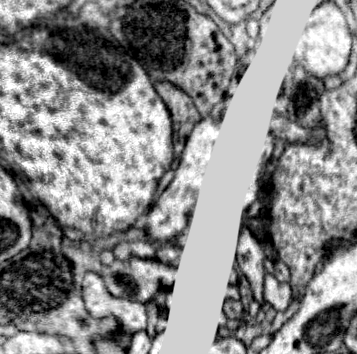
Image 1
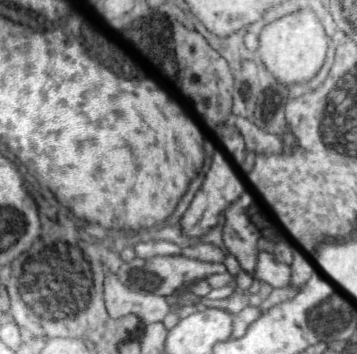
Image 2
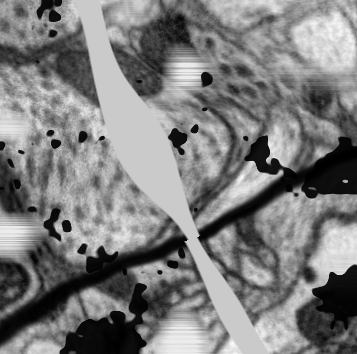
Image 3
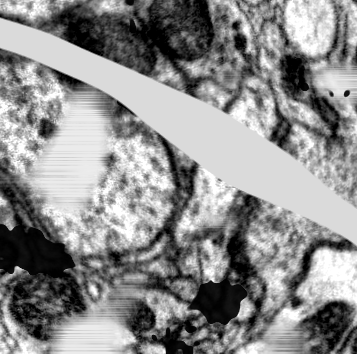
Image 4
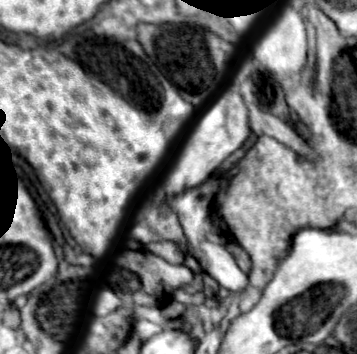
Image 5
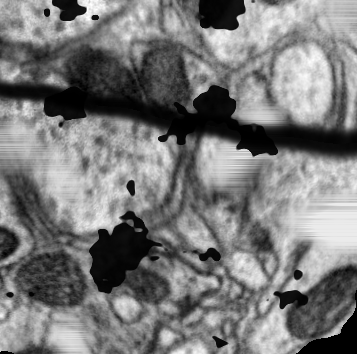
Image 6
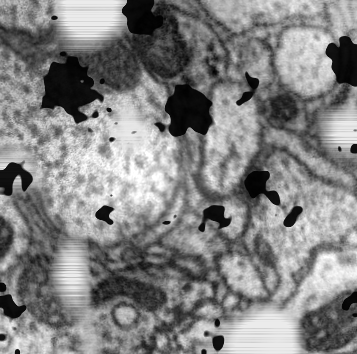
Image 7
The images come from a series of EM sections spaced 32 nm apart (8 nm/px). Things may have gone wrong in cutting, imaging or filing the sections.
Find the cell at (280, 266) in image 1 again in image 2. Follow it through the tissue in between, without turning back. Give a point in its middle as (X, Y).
(282, 254)

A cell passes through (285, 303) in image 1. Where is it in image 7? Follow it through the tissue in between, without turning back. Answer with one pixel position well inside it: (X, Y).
(238, 270)

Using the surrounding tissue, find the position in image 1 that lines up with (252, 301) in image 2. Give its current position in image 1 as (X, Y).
(260, 330)

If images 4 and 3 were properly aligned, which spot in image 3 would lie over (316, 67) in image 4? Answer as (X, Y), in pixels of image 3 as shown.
(344, 88)

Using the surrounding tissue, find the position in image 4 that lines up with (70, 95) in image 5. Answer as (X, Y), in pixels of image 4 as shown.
(47, 105)

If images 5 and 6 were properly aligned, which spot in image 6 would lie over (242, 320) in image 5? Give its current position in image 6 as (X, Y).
(260, 320)

